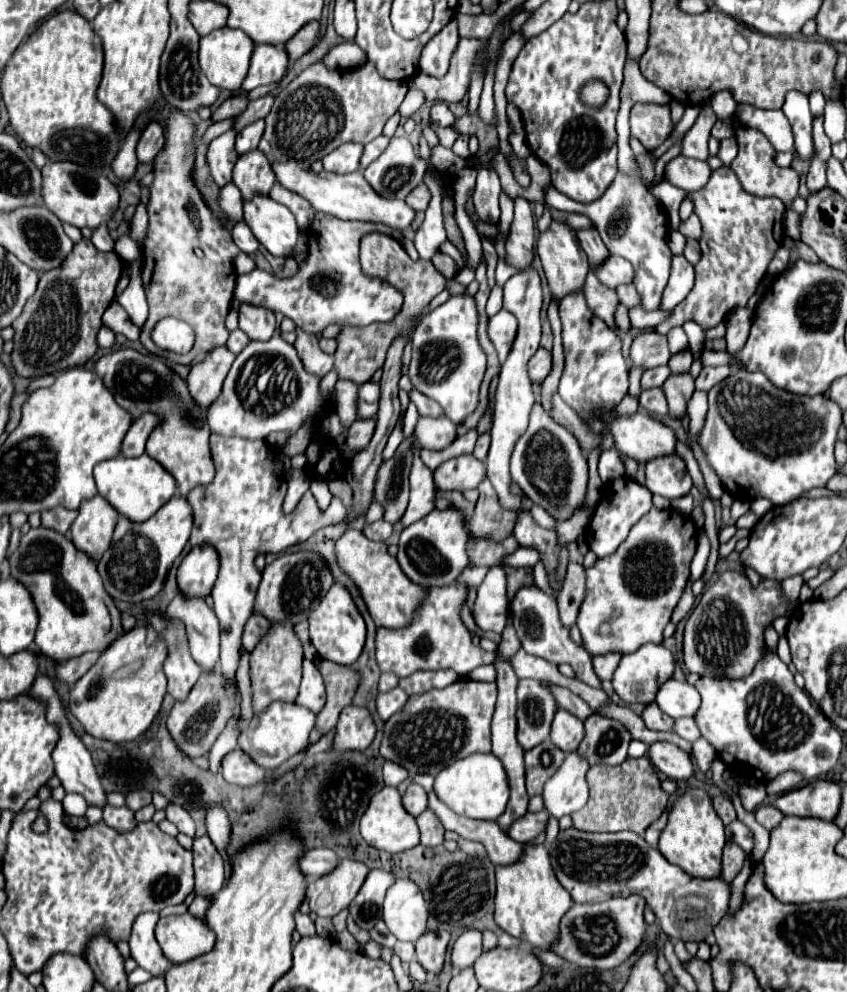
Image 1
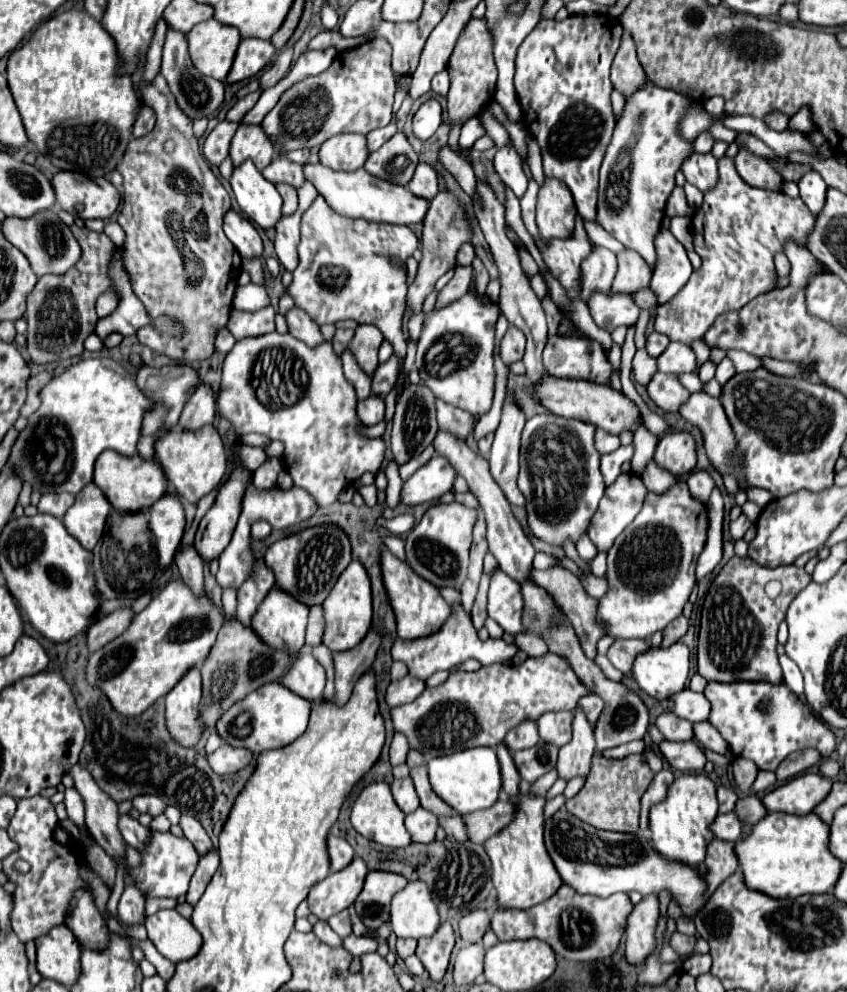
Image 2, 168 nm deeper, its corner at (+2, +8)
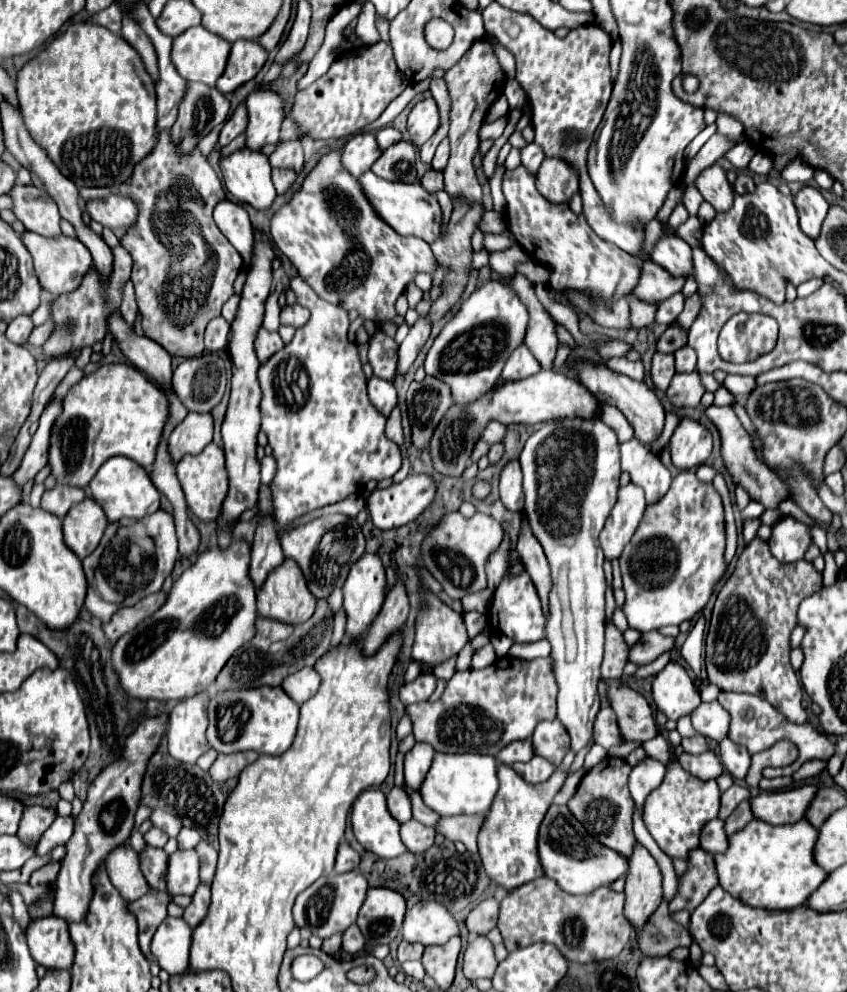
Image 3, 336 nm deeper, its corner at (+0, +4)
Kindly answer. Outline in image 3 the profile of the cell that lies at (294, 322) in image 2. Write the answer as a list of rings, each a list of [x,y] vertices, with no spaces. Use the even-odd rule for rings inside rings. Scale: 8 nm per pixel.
[[[298,303],[294,305],[286,305],[280,313],[280,321],[282,325],[292,325],[292,327],[302,327],[306,321],[310,319],[310,311]]]

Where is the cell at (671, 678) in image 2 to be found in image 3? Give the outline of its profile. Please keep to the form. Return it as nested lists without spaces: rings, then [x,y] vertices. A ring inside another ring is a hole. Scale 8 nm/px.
[[[668,663],[664,671],[654,677],[652,695],[656,707],[668,717],[678,721],[684,715],[690,715],[694,707],[702,703],[700,691],[694,687],[694,681],[678,663]]]

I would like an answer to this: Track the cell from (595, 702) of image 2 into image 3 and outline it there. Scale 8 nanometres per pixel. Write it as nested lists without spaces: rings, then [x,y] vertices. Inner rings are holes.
[[[602,707],[598,717],[596,717],[596,723],[594,723],[594,741],[598,745],[602,745],[604,749],[618,747],[618,745],[626,743],[622,739],[622,733],[618,731],[618,719],[616,719],[616,715],[614,715],[614,711],[610,707]]]

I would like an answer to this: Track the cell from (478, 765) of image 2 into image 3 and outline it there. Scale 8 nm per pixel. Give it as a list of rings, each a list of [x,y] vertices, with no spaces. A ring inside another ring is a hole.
[[[434,753],[432,767],[426,773],[420,795],[426,807],[436,811],[438,815],[486,815],[494,795],[498,791],[498,777],[496,777],[496,761],[490,755],[448,755],[448,753]]]

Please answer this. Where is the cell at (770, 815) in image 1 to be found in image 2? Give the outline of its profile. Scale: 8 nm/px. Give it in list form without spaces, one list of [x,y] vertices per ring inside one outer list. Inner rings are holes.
[[[742,795],[736,803],[736,815],[740,817],[740,821],[754,825],[760,819],[764,819],[766,813],[768,811],[766,811],[766,807],[758,795]]]

